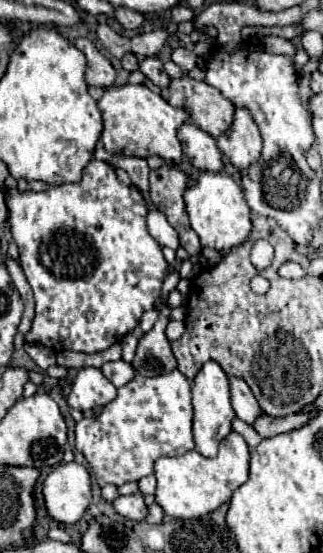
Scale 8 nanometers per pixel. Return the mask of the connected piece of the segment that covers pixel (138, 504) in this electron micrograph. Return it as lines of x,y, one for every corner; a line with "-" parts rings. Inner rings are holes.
120,495
114,501
114,509
130,521
144,521
148,515
148,507
144,503
144,497
140,497
140,495
130,495
130,497

